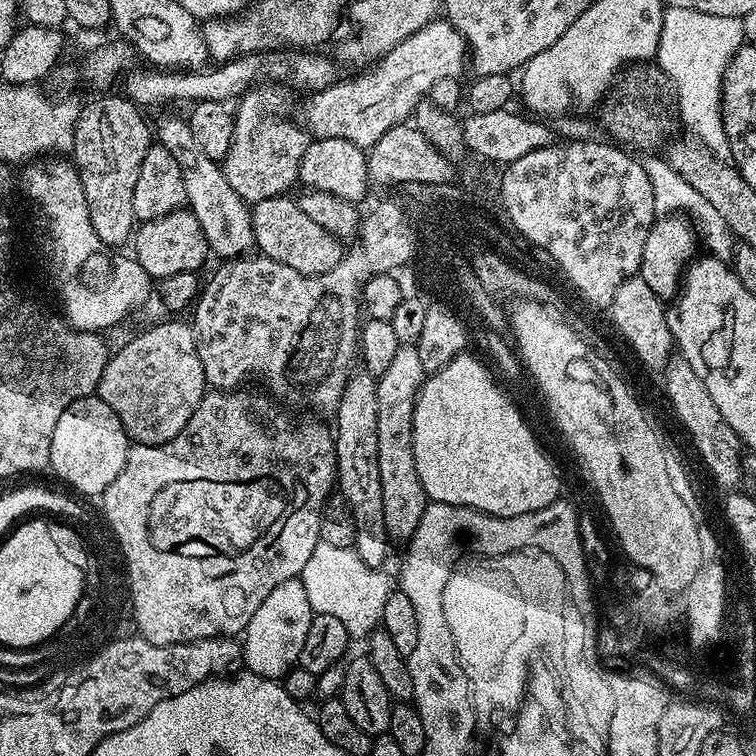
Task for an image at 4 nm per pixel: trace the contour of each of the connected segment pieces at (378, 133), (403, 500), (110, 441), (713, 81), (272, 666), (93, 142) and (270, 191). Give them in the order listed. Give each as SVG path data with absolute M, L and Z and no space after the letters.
M446 18L432 20L422 30L418 30L400 44L394 45L384 56L375 61L357 80L341 80L329 83L328 87L313 91L304 104L304 120L302 124L315 139L342 138L346 142L354 142L354 146L370 150L390 130L399 124L409 123L413 119L418 102L424 100L430 86L441 78L463 77L466 61L469 59L468 46L462 34Z
M401 345L398 353L394 354L389 369L377 377L378 468L382 477L386 530L393 541L411 540L414 530L418 530L418 522L422 522L422 514L428 503L414 462L413 450L413 414L425 379L426 373L415 345Z
M93 394L75 400L66 410L62 410L62 418L58 418L58 426L54 426L54 442L50 442L50 468L56 471L56 476L60 480L65 480L76 492L81 492L84 496L99 497L122 474L122 466L126 466L128 449L130 447L130 437L128 431L118 422L118 414L106 406L106 402L100 400L99 395Z
M665 7L662 34L658 38L658 50L654 60L664 71L667 83L676 87L674 108L678 113L679 123L688 132L696 128L692 120L704 120L704 116L708 116L708 124L700 124L700 128L716 128L716 114L720 111L726 66L744 43L744 22L741 17Z
M303 579L287 580L276 586L254 610L250 622L242 633L242 664L254 676L264 680L279 681L300 663L302 645L306 643L306 630L313 618L310 598L306 598Z
M100 94L97 100L92 100L87 105L86 103L81 107L80 113L78 114L78 122L74 126L74 146L70 153L71 163L76 166L76 173L78 178L82 182L82 194L86 194L86 206L90 210L90 226L94 226L94 234L98 234L98 238L102 238L102 242L108 245L109 249L116 250L119 244L124 244L133 239L134 229L137 227L138 221L134 214L134 186L138 182L138 170L142 170L142 158L146 158L146 154L152 149L154 143L154 132L144 121L144 116L139 107L132 103L124 94L118 94L118 96L108 96L112 94Z
M253 86L239 97L238 104L245 120L237 119L232 125L230 150L224 155L222 167L226 182L251 206L266 198L291 193L292 183L300 178L302 158L310 143L310 136L299 123L275 120L272 116L260 116L260 112L280 112L284 108L284 96L272 86Z

